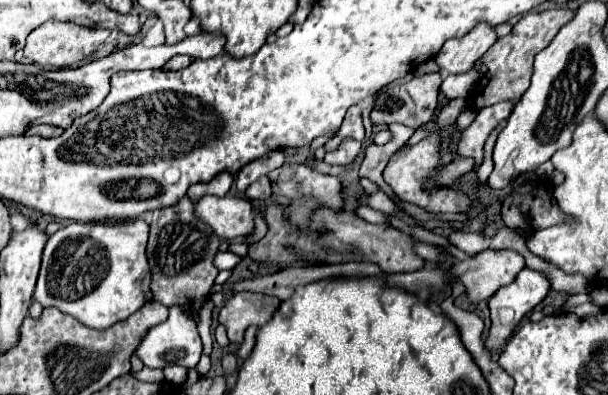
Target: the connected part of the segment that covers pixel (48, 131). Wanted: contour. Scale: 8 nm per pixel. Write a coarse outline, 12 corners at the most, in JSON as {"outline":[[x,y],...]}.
{"outline":[[31,126],[25,136],[59,136],[57,126]]}

